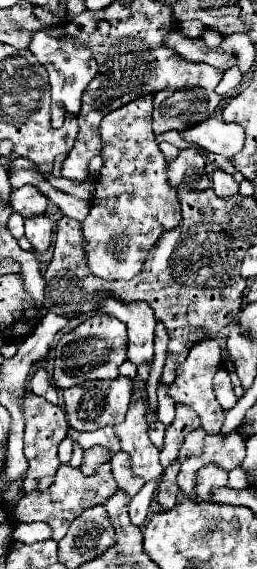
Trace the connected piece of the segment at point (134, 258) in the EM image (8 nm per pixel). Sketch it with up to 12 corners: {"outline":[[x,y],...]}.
{"outline":[[153,97],[103,117],[89,269],[133,279],[181,223]]}

